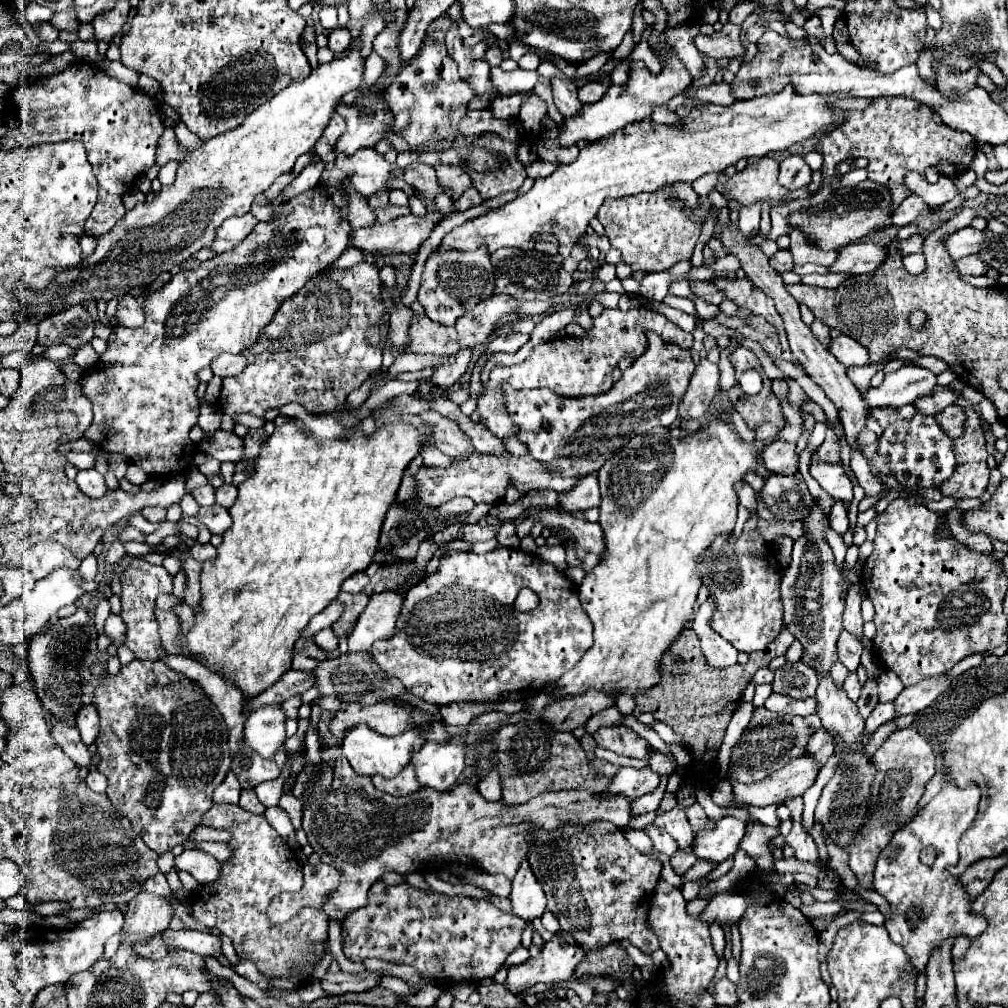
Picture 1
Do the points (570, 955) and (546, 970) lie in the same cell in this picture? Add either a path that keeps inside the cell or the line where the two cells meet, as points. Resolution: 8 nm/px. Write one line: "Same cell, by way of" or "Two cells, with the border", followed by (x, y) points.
Same cell, by way of (557, 961)

